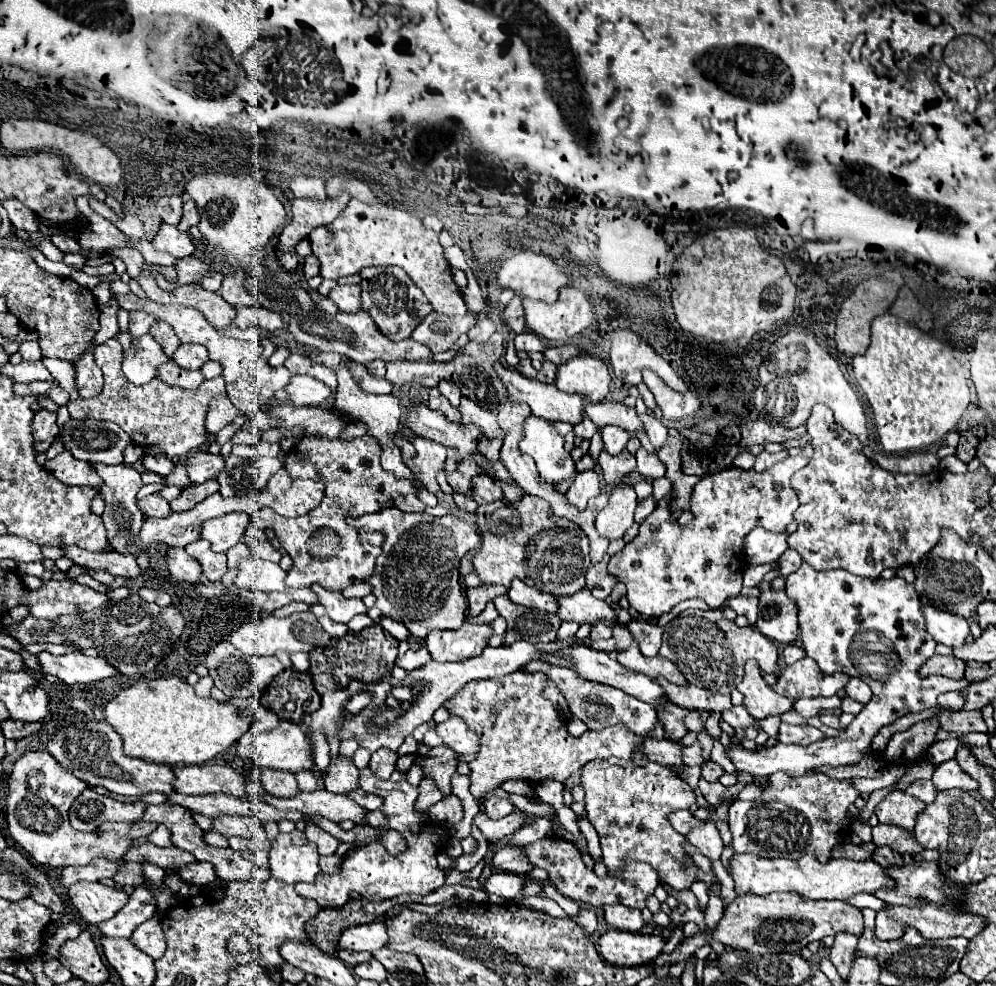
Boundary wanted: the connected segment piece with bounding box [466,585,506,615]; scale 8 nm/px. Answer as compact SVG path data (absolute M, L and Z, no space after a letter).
M480 585L474 589L466 589L466 599L468 599L468 613L478 615L488 601L492 601L496 595L504 595L506 589L500 585Z

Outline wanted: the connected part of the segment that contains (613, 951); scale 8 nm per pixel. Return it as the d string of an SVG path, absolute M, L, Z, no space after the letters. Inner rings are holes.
M610 929L598 939L600 955L606 963L628 967L652 961L664 947L664 939L660 935L644 935L630 931Z

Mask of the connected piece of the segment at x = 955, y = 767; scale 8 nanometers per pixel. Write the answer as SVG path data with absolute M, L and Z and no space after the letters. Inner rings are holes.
M954 759L936 765L934 775L932 775L932 783L940 791L952 789L952 787L958 787L962 791L976 791L978 789L976 781L972 777L968 777Z

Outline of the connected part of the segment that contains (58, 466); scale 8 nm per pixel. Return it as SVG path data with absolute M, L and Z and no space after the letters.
M62 451L56 459L46 461L44 469L48 473L52 473L54 477L58 477L66 485L90 485L96 489L102 487L98 473L92 473L88 463L74 459L68 451Z

